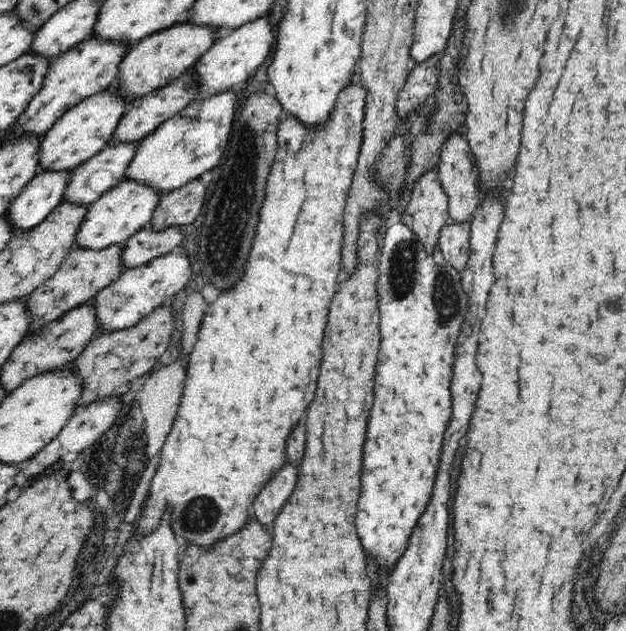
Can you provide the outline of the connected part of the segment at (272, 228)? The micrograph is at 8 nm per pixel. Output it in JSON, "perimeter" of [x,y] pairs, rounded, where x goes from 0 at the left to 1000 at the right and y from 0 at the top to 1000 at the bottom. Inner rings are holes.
{"perimeter":[[[569,125],[542,147],[524,198],[510,209],[487,206],[463,182],[452,185],[442,209],[442,246],[414,331],[411,372],[395,414],[395,436],[375,461],[353,468],[334,483],[324,506],[302,569],[305,578],[299,575],[283,664],[256,712],[225,813],[214,819],[219,856],[251,842],[264,813],[270,813],[273,838],[291,868],[310,864],[334,873],[401,826],[401,800],[412,791],[414,778],[455,737],[458,693],[503,632],[526,487],[546,436],[550,334],[578,231],[583,155],[585,144]],[[312,788],[337,788],[340,794],[312,794]]]}

